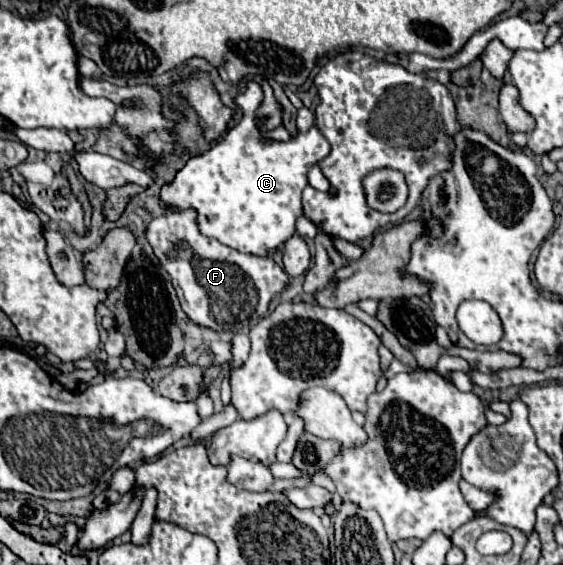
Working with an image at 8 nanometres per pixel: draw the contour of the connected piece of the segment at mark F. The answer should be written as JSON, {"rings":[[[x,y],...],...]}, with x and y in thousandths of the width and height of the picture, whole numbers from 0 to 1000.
{"rings":[[[321,372],[321,375],[297,375],[275,389],[265,393],[261,400],[261,425],[282,457],[282,467],[297,478],[304,488],[304,503],[321,531],[321,545],[332,556],[332,563],[357,581],[375,581],[382,588],[425,588],[435,577],[456,573],[478,549],[478,535],[485,524],[503,517],[503,510],[513,499],[513,488],[506,478],[488,467],[485,457],[474,453],[449,453],[449,450],[428,450],[425,442],[414,442],[382,421],[361,418],[350,407],[350,379],[343,372]]]}

